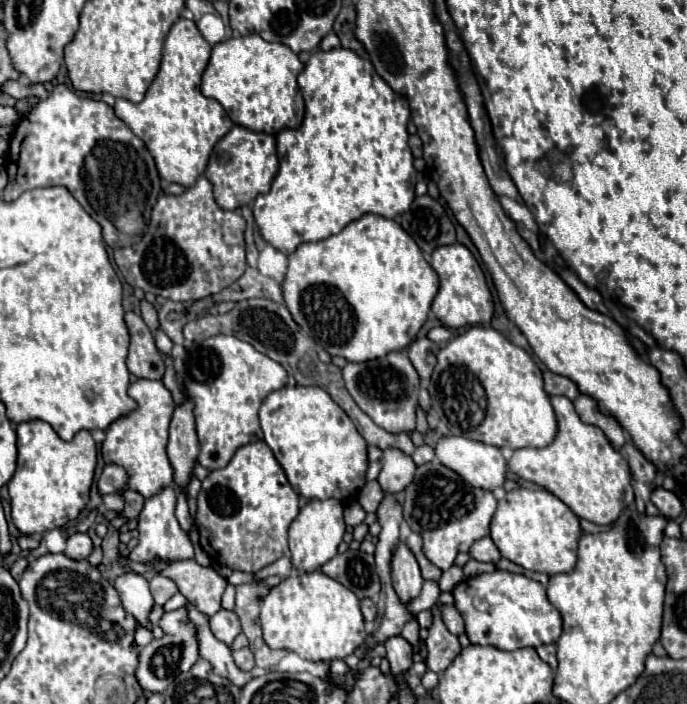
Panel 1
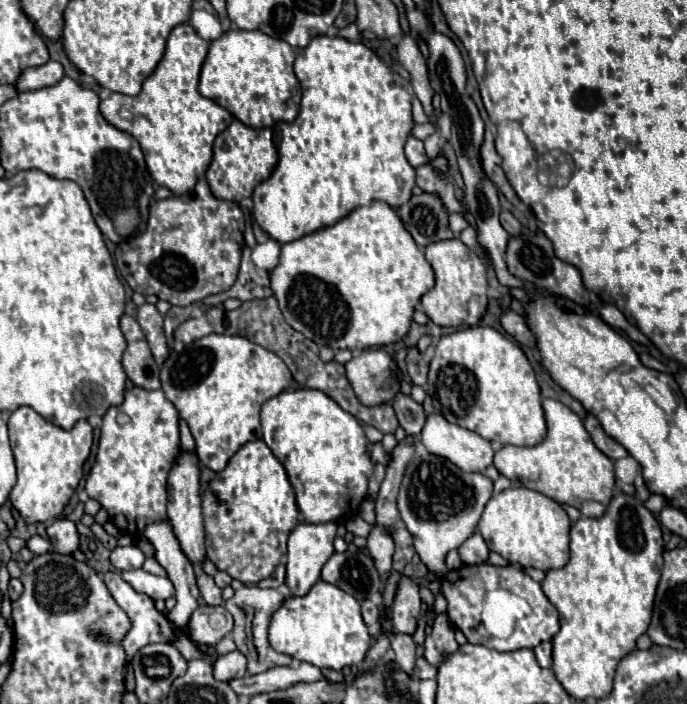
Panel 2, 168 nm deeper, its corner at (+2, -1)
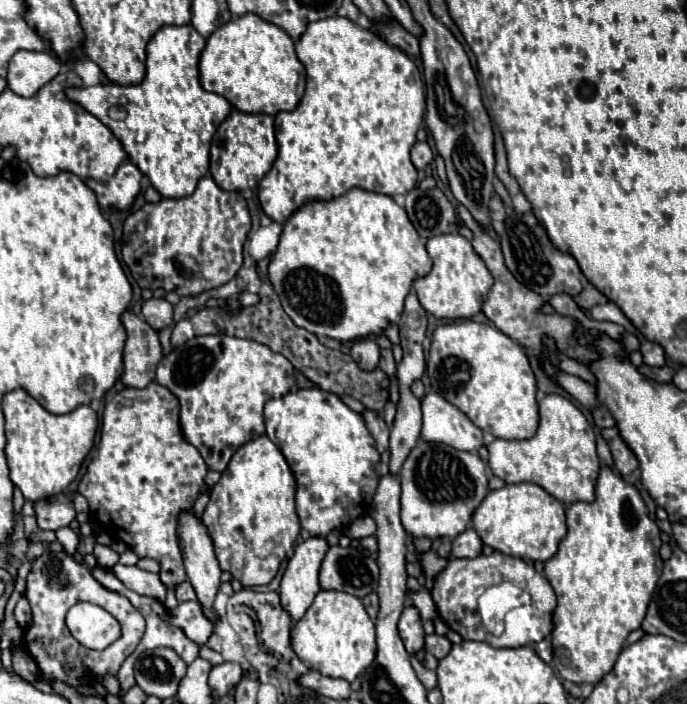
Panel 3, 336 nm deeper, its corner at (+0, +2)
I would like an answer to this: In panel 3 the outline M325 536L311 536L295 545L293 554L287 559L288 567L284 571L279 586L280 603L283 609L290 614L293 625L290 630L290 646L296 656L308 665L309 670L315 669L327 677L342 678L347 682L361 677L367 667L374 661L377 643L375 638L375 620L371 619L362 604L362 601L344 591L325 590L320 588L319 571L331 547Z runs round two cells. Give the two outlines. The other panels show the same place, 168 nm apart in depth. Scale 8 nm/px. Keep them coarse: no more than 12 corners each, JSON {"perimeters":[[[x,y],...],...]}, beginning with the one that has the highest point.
{"perimeters":[[[325,536],[295,545],[279,586],[280,603],[299,621],[321,590],[331,547]],[[321,589],[290,630],[296,656],[350,683],[377,650],[358,597]]]}

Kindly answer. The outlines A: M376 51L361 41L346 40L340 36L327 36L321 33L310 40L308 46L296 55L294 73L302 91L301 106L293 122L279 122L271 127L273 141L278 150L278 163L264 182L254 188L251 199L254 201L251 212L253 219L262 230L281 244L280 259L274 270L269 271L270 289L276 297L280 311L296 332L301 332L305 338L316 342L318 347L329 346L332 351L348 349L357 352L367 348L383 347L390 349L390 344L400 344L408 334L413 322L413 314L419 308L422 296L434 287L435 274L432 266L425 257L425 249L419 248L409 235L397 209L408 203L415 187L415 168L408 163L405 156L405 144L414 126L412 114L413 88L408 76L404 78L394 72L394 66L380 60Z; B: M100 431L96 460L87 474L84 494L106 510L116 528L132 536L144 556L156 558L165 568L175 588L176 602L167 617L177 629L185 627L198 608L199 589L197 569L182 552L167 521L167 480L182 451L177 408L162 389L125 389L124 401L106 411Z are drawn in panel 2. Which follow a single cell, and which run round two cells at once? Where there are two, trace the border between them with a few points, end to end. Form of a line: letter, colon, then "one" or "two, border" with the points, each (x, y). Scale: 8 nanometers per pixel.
A: two, border (395, 210), (384, 201), (371, 201), (354, 207), (331, 225), (281, 244)
B: two, border (166, 520), (152, 522), (144, 529), (144, 535), (154, 549), (154, 556)

